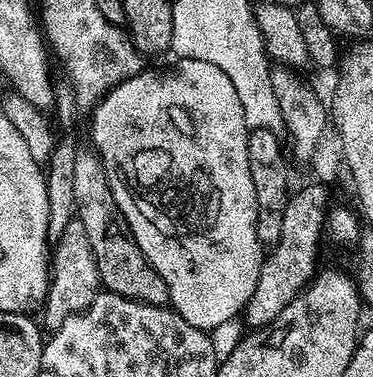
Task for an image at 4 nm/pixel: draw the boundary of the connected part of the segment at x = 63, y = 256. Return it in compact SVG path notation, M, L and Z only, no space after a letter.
M71 218L63 231L57 234L50 257L47 298L43 304L42 324L49 329L58 328L68 315L87 309L101 291L102 281L97 271L97 261L93 256L89 235L79 218Z

